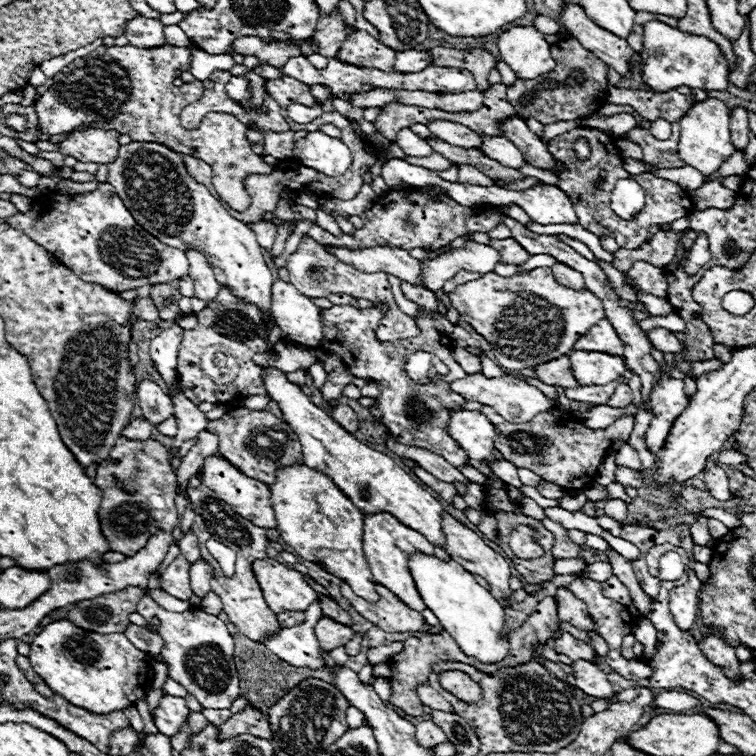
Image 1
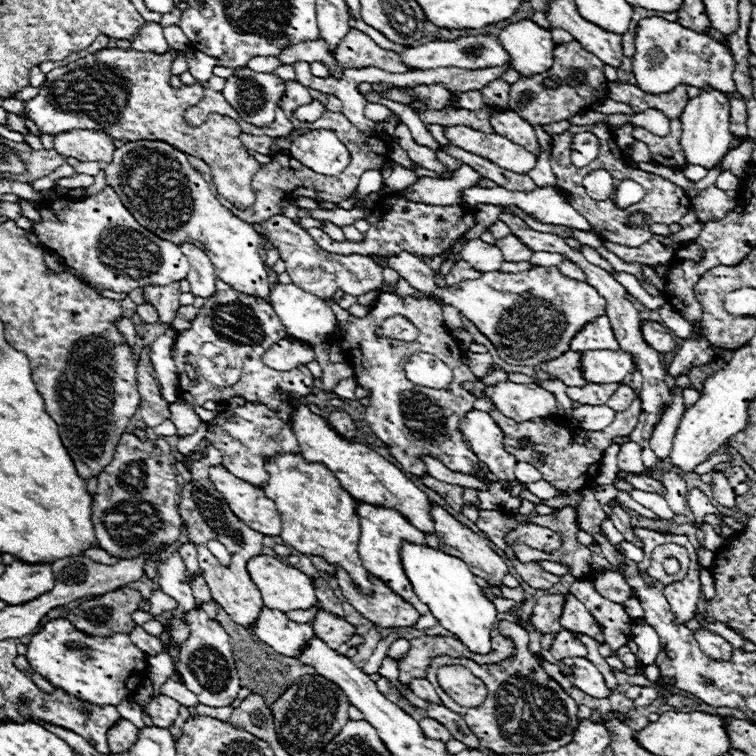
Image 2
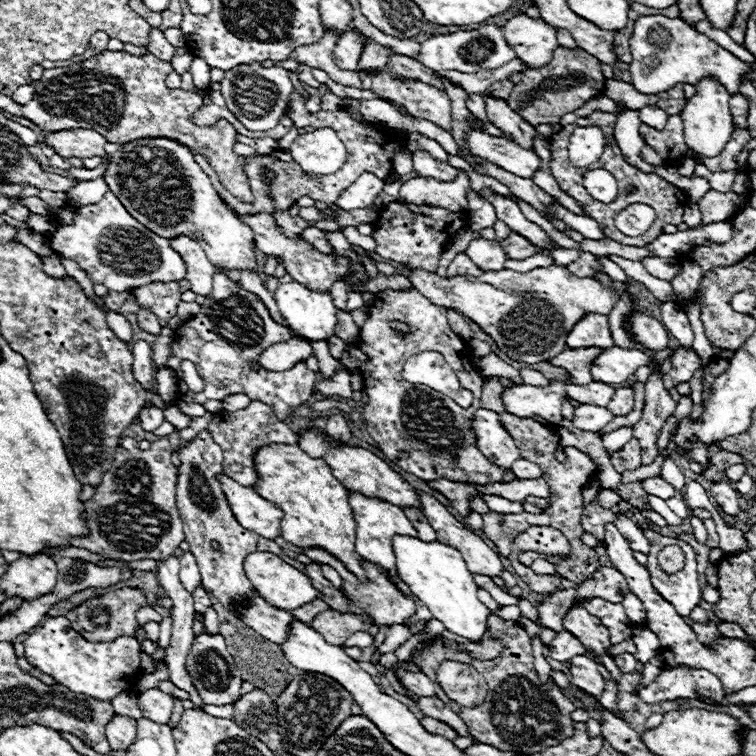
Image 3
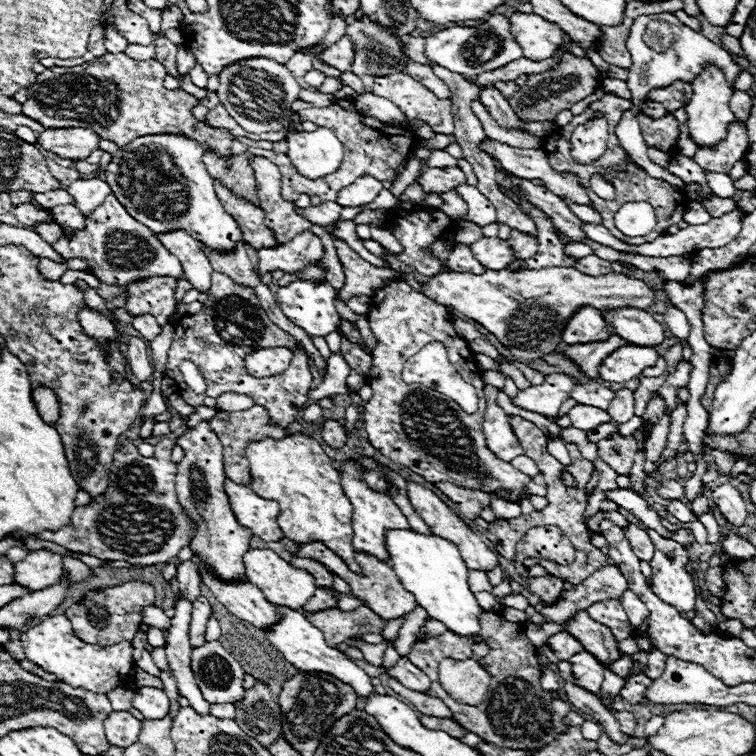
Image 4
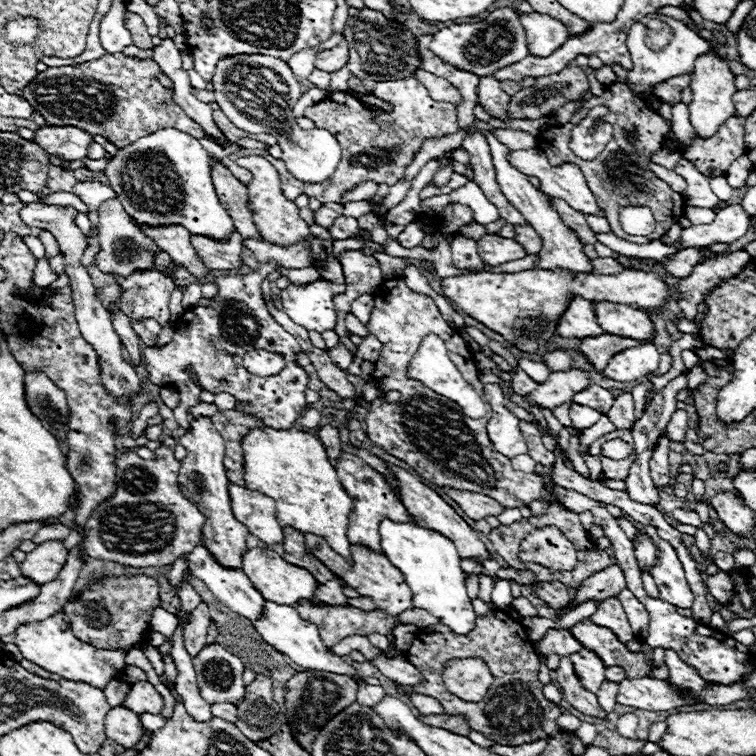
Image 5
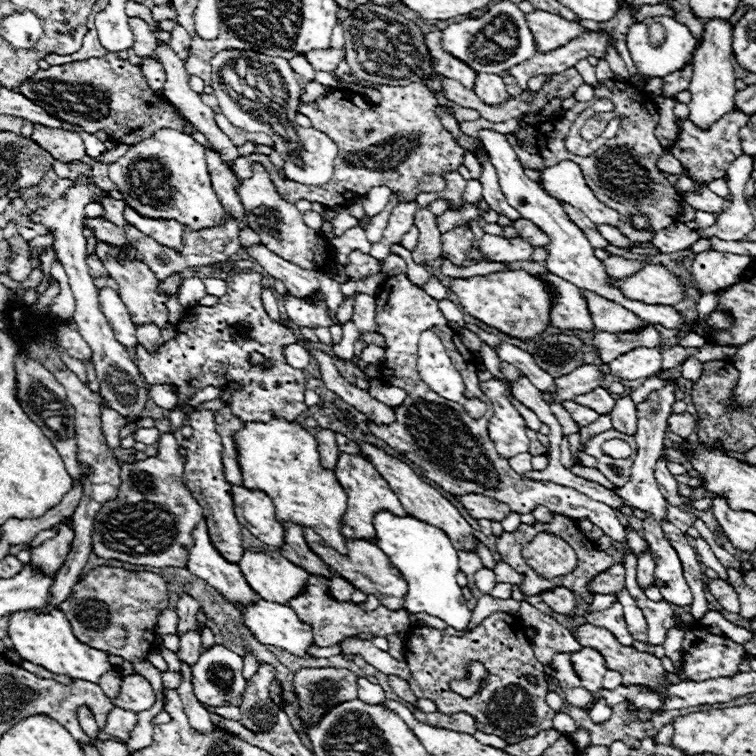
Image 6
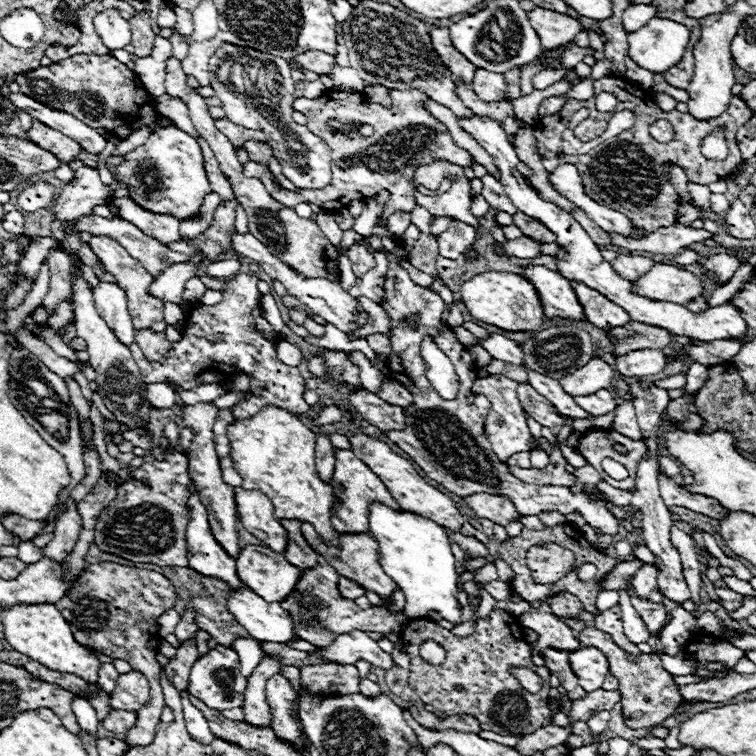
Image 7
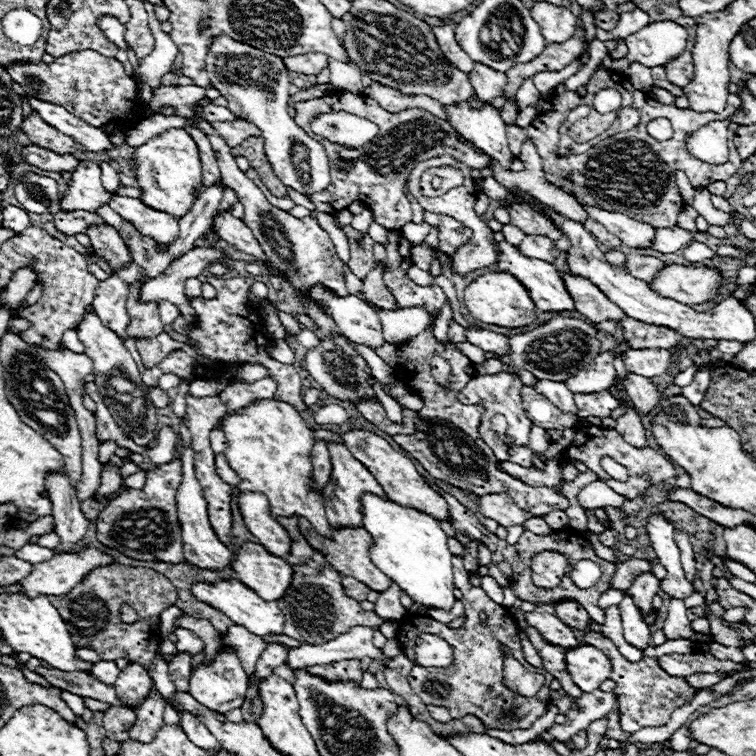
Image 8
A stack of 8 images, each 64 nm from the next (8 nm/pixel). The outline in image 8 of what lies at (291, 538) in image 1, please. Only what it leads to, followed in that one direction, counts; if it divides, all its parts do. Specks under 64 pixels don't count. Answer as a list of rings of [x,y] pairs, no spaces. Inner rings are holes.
[[[254,400],[242,412],[232,412],[224,418],[222,430],[228,440],[224,452],[234,472],[242,478],[240,492],[262,492],[270,502],[272,516],[304,516],[318,534],[332,538],[332,526],[326,520],[324,496],[312,488],[310,452],[316,442],[304,418],[286,402]]]

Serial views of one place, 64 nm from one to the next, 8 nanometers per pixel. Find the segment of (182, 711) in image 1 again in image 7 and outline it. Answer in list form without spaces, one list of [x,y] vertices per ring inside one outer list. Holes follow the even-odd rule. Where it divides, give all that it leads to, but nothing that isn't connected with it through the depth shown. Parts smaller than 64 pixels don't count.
[[[132,670],[128,674],[120,674],[116,690],[110,700],[112,709],[138,712],[148,702],[150,702],[150,684],[148,684],[146,676],[136,670]]]

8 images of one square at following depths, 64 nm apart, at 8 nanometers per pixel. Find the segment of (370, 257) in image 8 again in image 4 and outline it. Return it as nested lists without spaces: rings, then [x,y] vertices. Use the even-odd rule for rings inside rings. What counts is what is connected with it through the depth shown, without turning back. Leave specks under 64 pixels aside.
[[[332,236],[332,242],[338,250],[338,258],[344,266],[344,274],[346,274],[346,284],[340,290],[340,298],[346,302],[350,300],[354,294],[364,294],[364,296],[374,296],[376,290],[392,284],[392,282],[404,282],[404,278],[400,276],[400,272],[388,270],[388,268],[378,268],[368,264],[366,260],[362,260],[350,246],[346,240]]]

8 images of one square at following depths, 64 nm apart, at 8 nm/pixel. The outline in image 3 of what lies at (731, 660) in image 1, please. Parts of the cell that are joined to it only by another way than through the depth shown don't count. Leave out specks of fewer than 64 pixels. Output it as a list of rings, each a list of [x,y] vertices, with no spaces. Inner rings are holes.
[[[694,622],[694,632],[696,632],[696,636],[698,636],[698,640],[702,642],[702,644],[714,644],[718,638],[722,638],[722,634],[718,632],[718,626],[716,626],[716,622],[708,622],[708,624],[698,624],[698,622]]]

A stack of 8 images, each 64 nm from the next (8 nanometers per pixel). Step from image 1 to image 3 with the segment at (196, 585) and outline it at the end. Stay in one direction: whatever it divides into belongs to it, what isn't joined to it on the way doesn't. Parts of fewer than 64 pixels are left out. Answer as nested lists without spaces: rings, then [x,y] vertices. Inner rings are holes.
[[[196,586],[196,592],[194,592],[194,610],[204,614],[204,610],[210,606],[210,596],[208,592],[202,588],[202,586]]]

